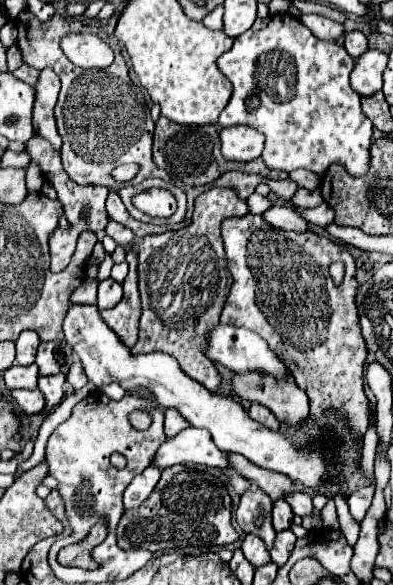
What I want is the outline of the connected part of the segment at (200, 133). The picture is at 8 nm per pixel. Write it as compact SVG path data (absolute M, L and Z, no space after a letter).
M159 118L155 122L155 138L153 138L153 162L167 170L173 180L179 180L187 186L209 186L213 184L221 174L229 170L241 170L247 174L259 174L265 178L275 178L275 180L285 180L289 178L287 172L273 172L265 166L261 158L251 160L251 162L231 162L225 160L221 150L219 150L219 132L217 126L181 126L173 124L167 118Z

